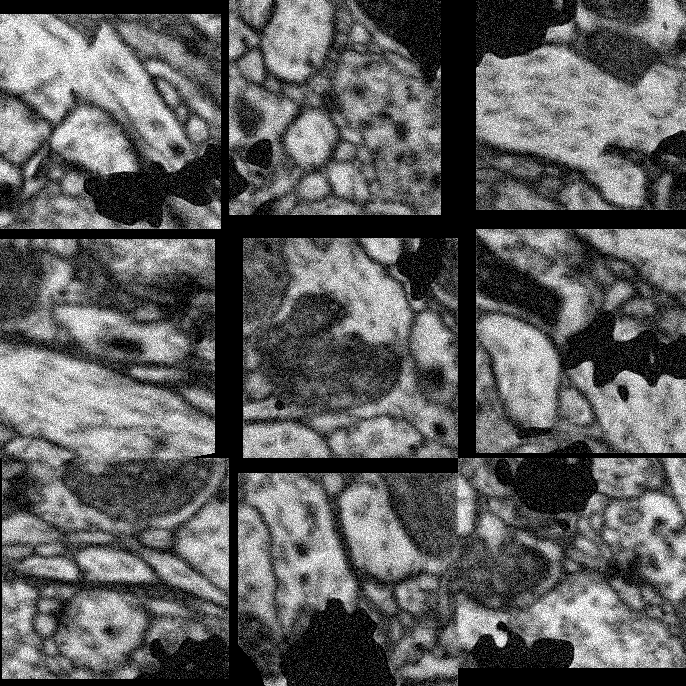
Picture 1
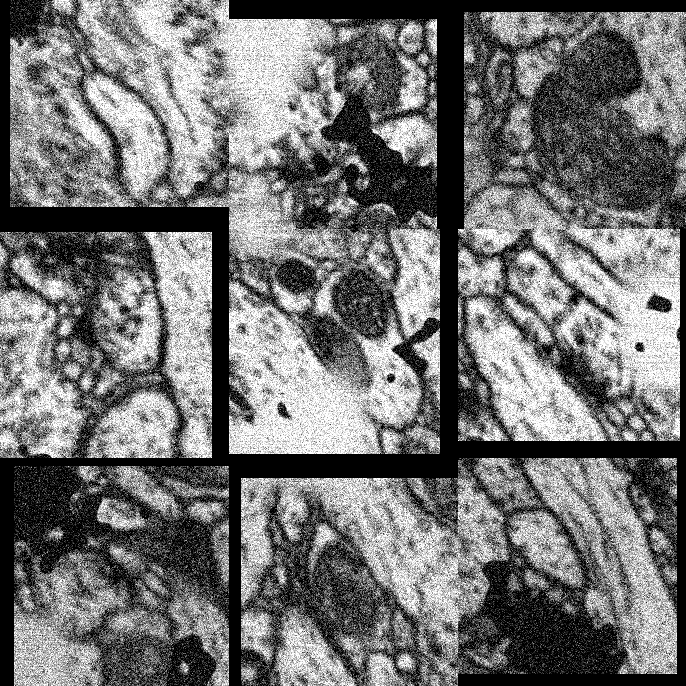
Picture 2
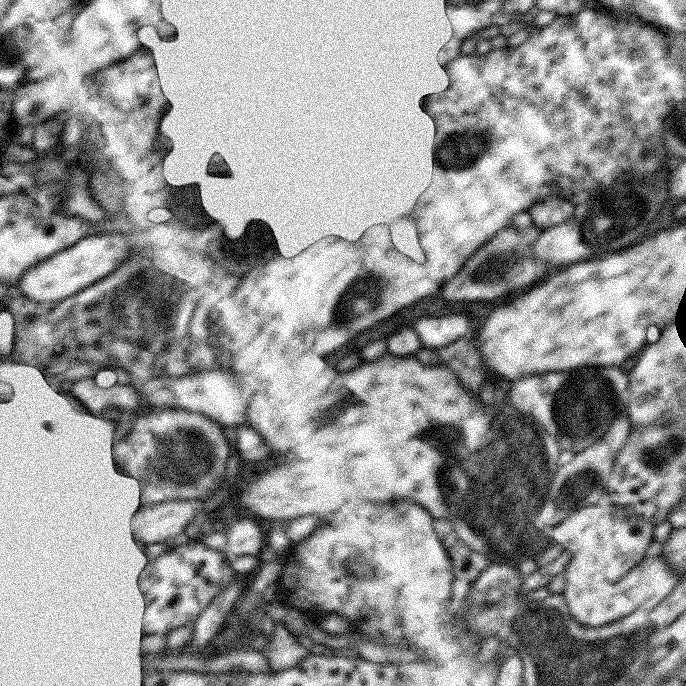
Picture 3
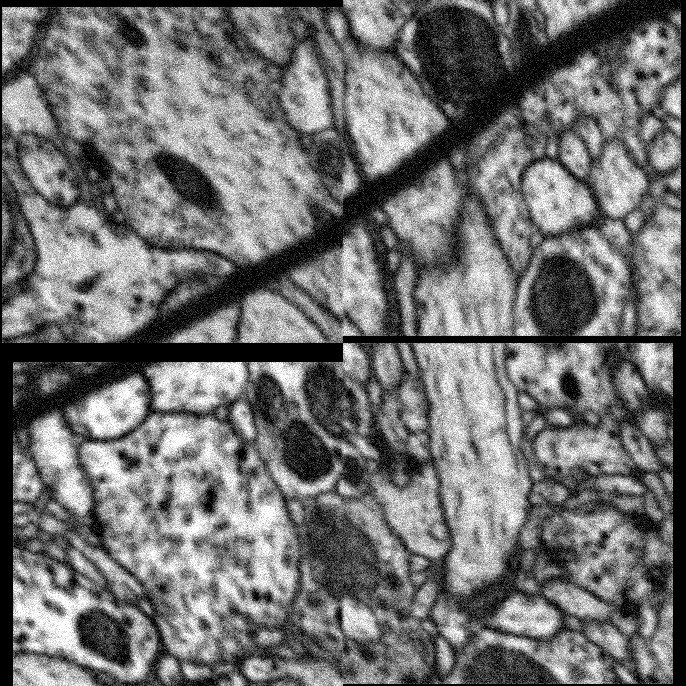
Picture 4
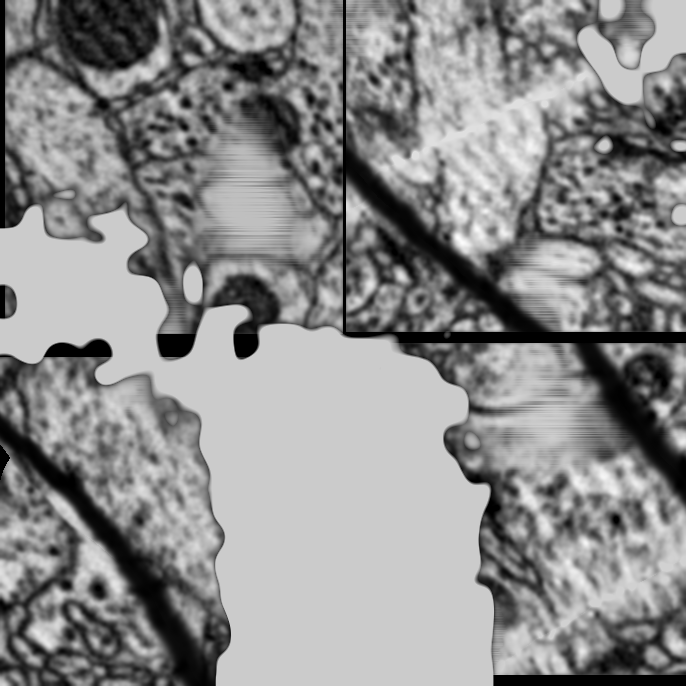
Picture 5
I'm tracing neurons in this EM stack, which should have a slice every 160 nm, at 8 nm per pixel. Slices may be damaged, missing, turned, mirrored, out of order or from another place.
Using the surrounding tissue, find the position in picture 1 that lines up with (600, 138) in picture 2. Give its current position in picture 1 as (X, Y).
(335, 361)

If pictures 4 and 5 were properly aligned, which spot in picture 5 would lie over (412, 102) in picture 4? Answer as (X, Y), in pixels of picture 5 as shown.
(48, 69)

